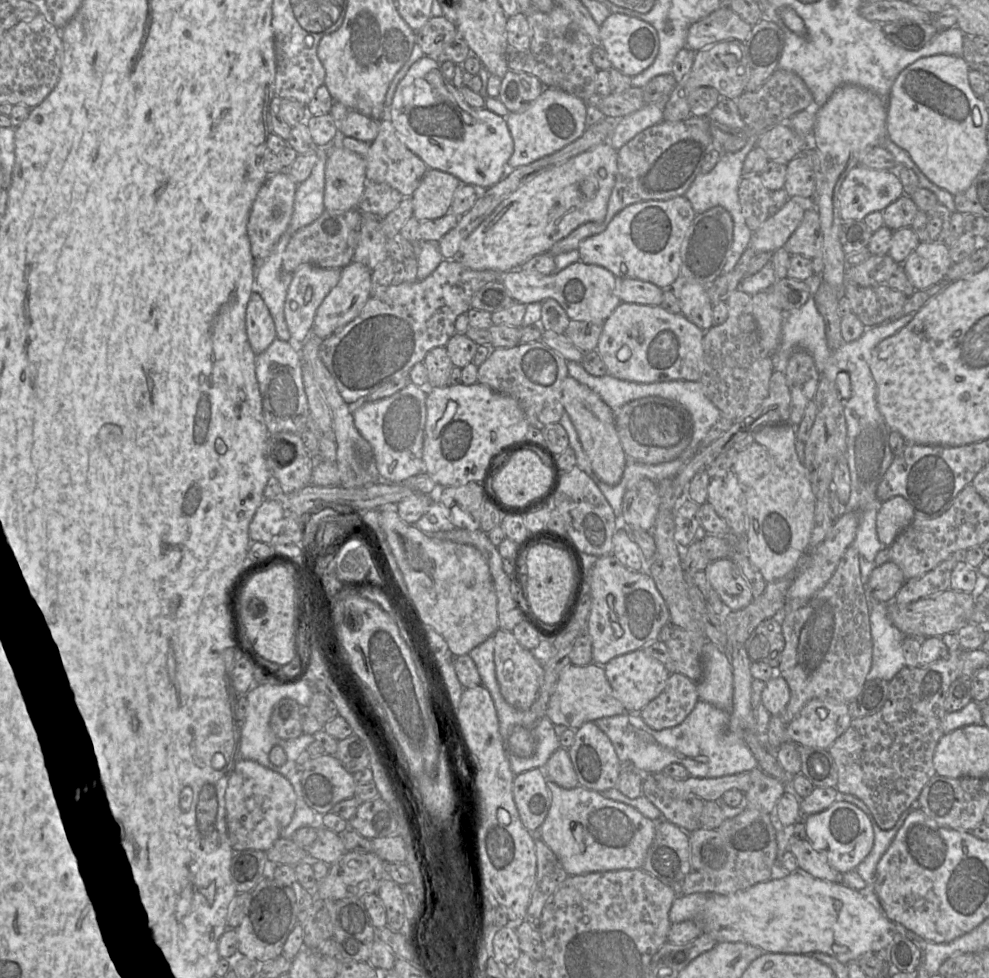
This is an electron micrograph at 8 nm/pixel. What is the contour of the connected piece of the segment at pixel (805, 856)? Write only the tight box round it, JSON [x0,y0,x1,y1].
[789,836,842,883]

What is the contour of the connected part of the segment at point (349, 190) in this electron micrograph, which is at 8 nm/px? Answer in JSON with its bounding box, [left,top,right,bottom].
[325,137,366,211]

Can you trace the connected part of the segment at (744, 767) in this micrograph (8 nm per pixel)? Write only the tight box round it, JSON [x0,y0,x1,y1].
[593,700,758,778]

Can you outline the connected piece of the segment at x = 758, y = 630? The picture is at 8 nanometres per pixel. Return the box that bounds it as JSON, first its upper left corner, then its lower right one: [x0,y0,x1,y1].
[744,618,784,668]

